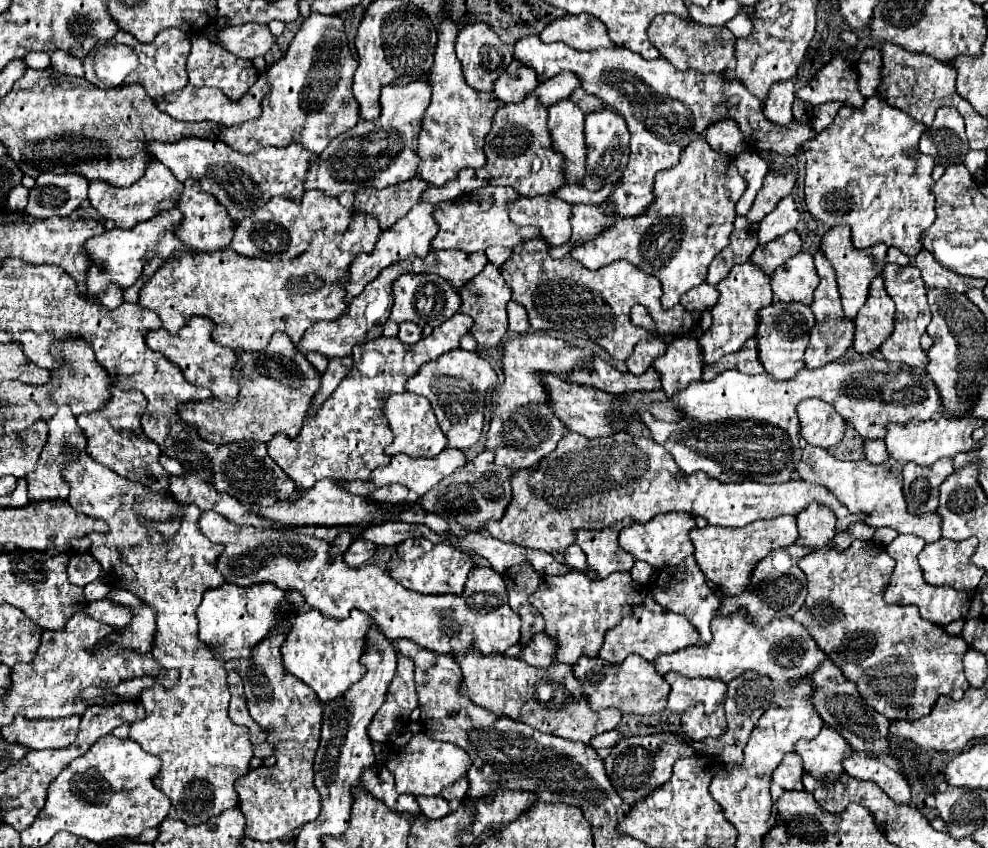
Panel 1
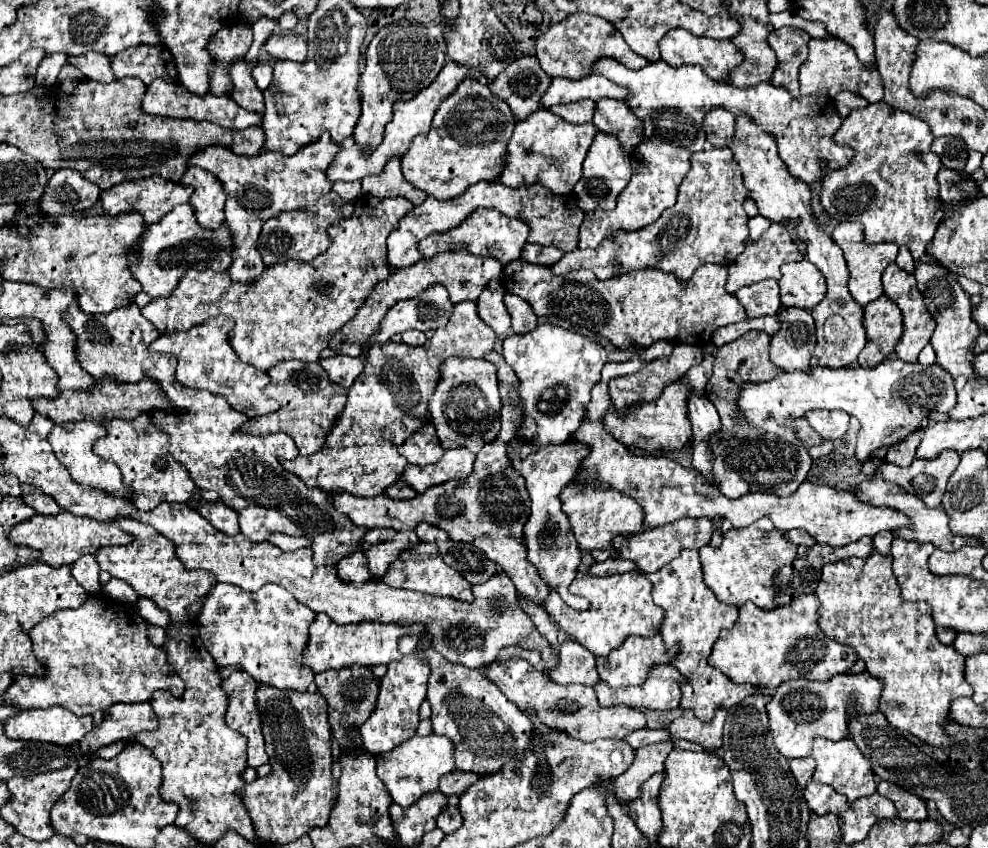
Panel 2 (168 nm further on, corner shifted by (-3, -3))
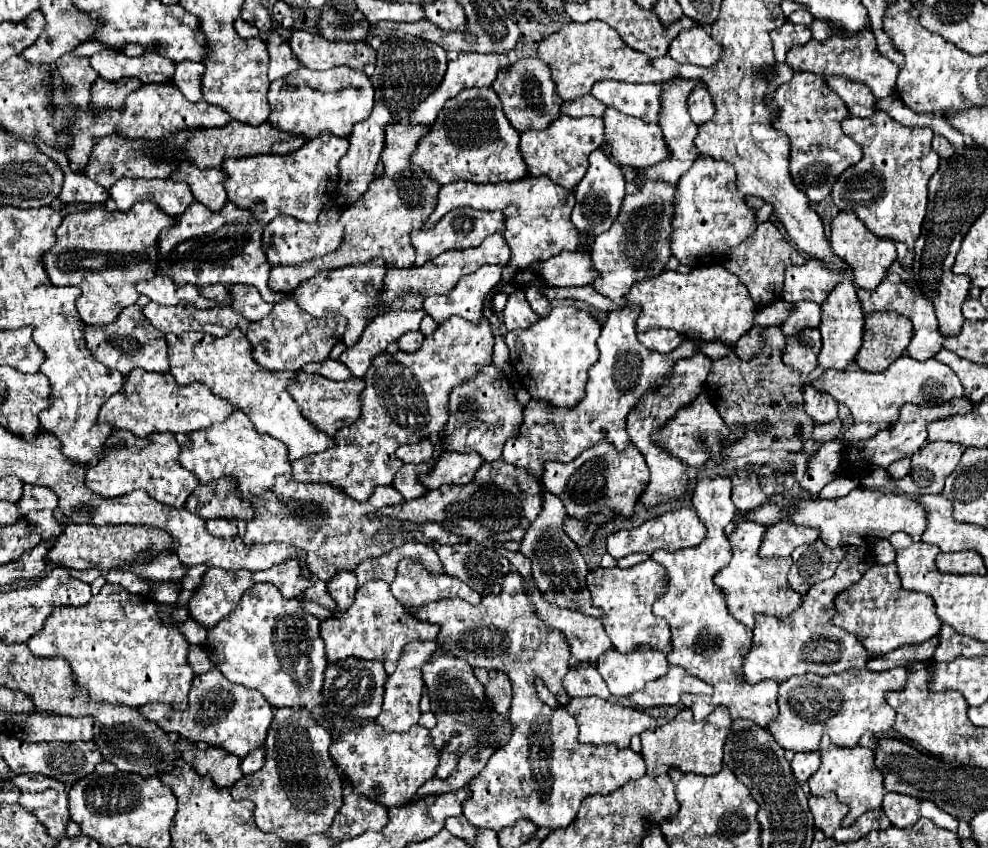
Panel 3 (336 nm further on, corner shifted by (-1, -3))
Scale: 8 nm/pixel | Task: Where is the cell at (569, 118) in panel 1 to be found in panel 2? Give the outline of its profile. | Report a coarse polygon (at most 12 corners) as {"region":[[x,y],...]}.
{"region":[[593,101],[557,105],[551,111],[573,125],[591,121]]}

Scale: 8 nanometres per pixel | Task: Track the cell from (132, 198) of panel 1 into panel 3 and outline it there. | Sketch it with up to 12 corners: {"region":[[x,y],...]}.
{"region":[[119,179],[109,189],[119,211],[151,201],[167,215],[193,203],[187,183]]}

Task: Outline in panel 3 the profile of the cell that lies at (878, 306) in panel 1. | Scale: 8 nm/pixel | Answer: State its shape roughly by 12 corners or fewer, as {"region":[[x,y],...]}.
{"region":[[899,313],[865,317],[863,347],[855,361],[883,371],[913,339]]}

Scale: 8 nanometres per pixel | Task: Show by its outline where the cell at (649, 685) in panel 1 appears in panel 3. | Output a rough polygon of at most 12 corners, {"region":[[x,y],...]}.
{"region":[[683,667],[633,693],[639,707],[677,705],[681,693],[711,695],[713,687]]}

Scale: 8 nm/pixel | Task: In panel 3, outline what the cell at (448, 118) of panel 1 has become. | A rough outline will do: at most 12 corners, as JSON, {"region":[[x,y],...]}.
{"region":[[491,87],[447,101],[413,161],[439,185],[529,175]]}

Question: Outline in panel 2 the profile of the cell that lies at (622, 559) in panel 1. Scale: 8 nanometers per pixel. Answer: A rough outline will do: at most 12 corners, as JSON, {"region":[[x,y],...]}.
{"region":[[571,481],[561,493],[577,545],[621,553],[641,533],[641,507],[615,489]]}

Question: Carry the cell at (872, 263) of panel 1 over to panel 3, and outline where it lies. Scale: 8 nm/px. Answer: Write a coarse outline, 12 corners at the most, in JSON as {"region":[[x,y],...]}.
{"region":[[851,211],[831,221],[833,253],[875,289],[897,259]]}

